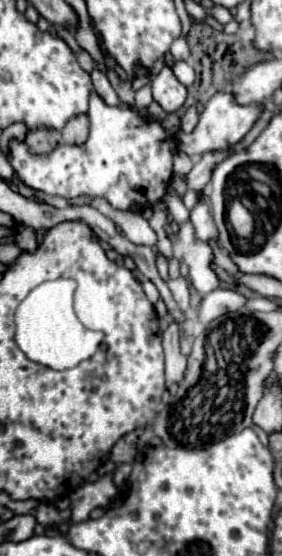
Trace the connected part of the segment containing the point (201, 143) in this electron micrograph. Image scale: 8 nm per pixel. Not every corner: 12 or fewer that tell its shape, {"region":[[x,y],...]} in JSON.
{"region":[[231,93],[205,103],[177,145],[189,157],[225,151],[247,135],[261,105],[239,107]]}

